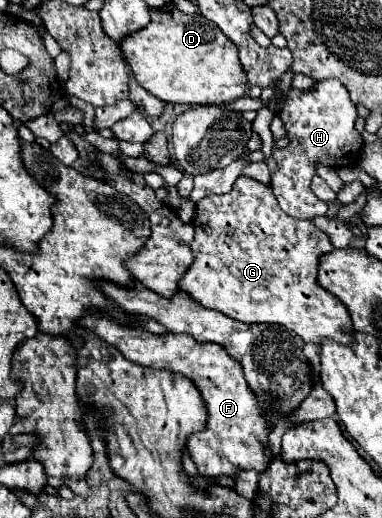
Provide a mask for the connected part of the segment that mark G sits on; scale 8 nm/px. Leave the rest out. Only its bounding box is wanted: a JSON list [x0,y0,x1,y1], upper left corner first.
[180,177,352,345]

